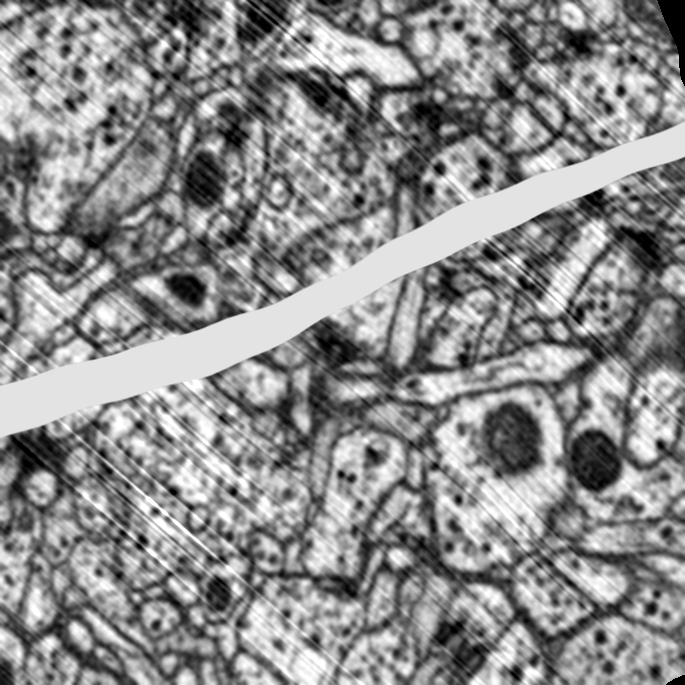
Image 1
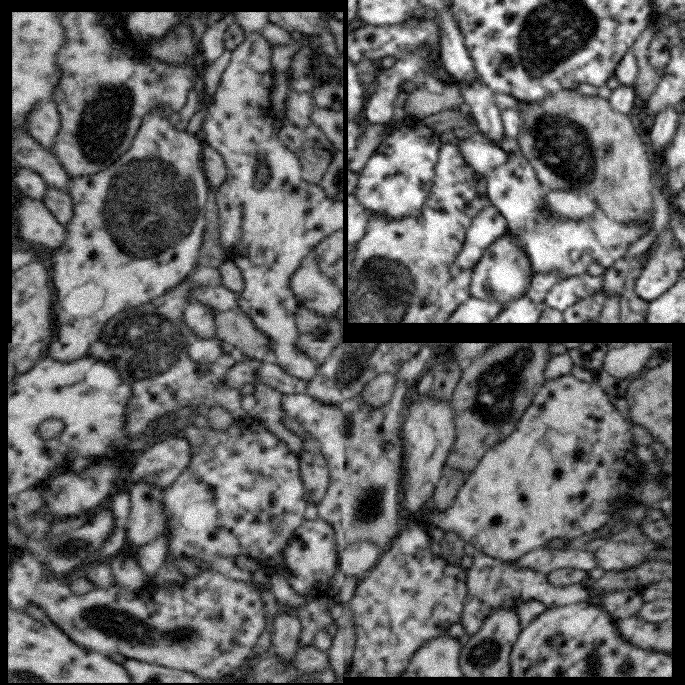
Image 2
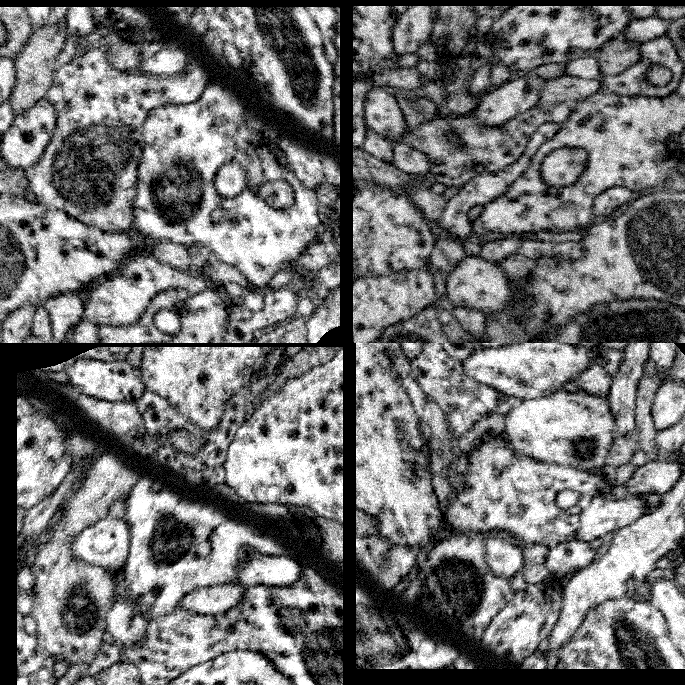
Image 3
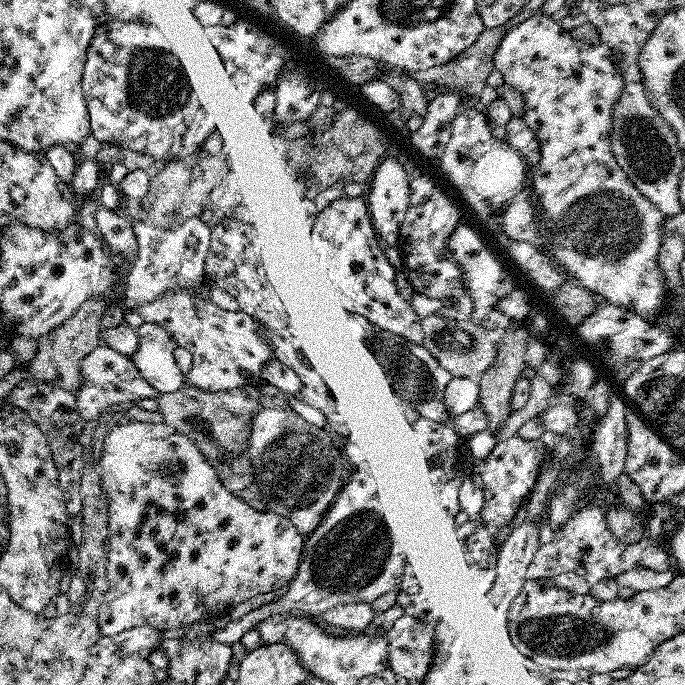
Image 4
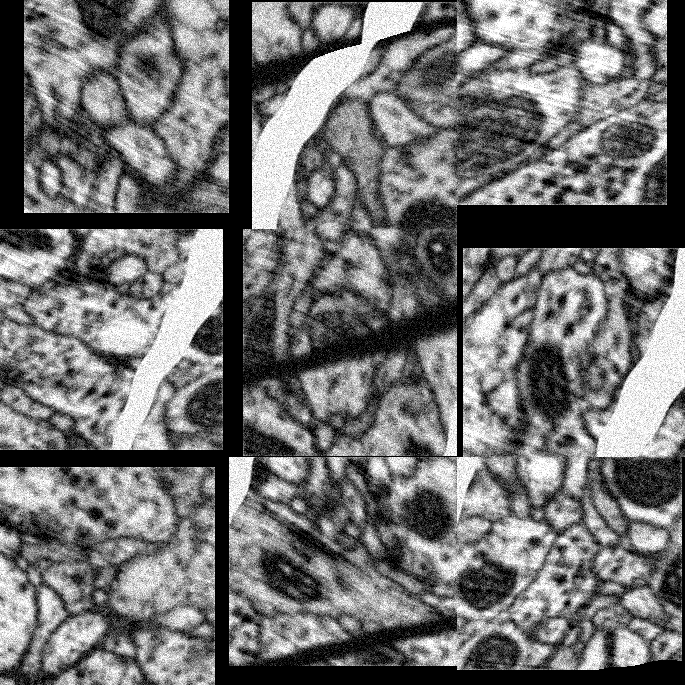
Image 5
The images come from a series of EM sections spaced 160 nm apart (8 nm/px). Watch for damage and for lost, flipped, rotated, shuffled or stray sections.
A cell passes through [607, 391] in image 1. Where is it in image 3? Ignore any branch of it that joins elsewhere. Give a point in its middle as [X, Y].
[632, 341]

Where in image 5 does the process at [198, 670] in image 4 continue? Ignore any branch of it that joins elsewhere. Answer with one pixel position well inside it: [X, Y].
[74, 583]

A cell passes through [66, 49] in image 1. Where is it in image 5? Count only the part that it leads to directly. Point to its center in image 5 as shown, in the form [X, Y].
[83, 475]

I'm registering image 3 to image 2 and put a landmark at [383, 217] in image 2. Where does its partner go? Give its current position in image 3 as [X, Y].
[599, 10]

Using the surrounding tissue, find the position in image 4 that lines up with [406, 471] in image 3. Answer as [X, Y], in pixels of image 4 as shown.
[237, 580]

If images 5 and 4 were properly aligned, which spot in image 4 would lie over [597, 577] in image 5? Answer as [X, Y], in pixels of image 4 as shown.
[401, 670]

